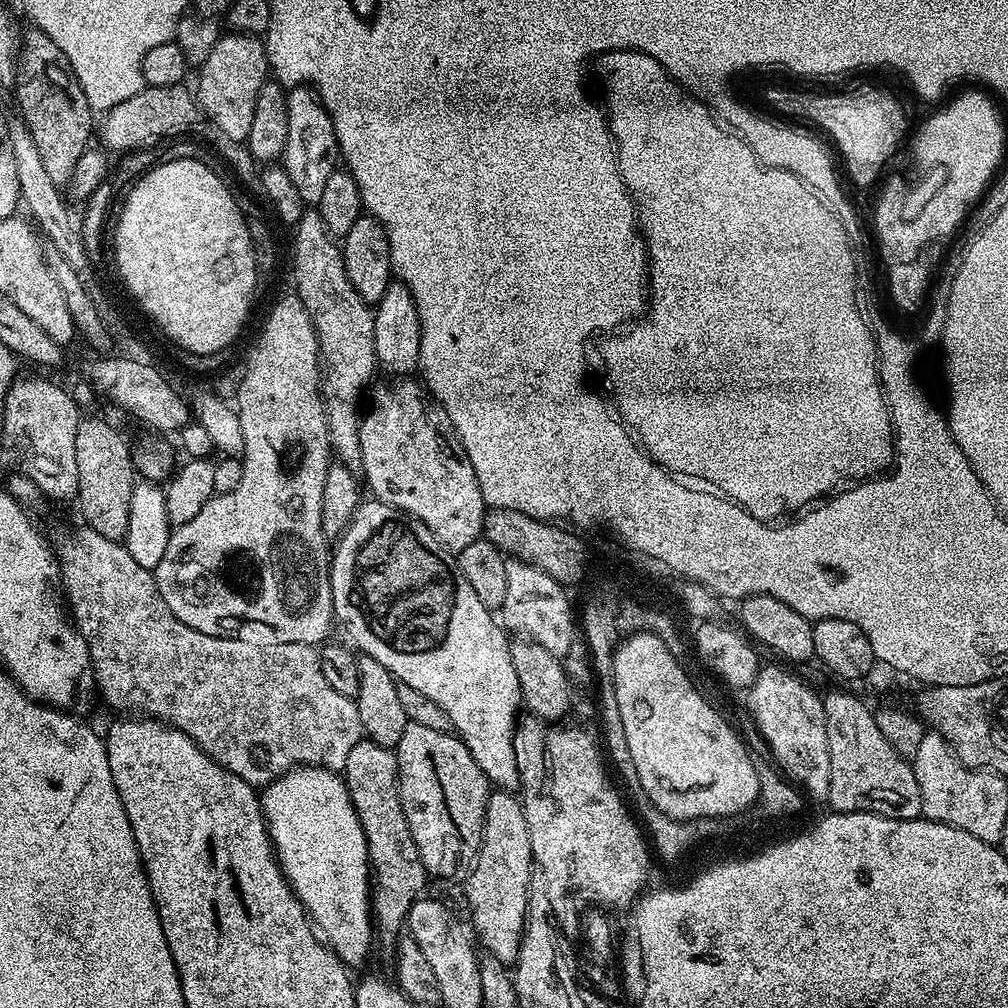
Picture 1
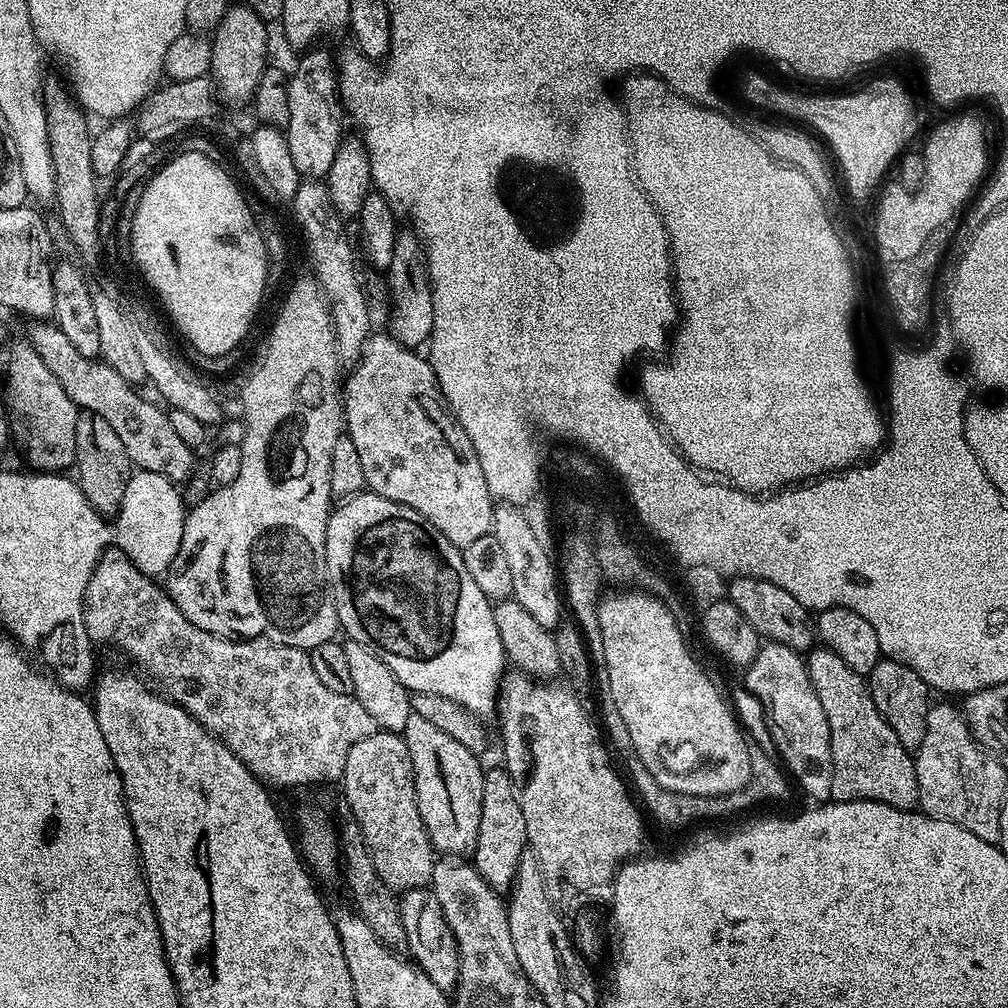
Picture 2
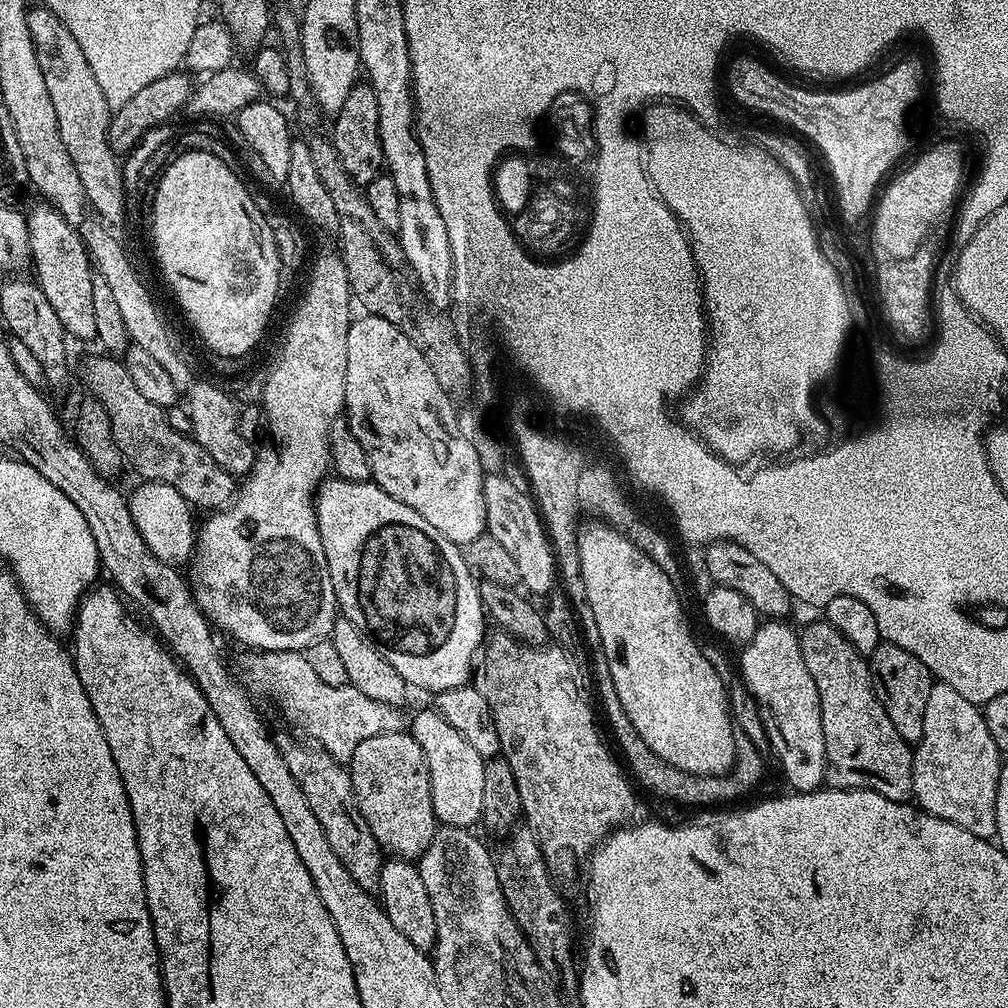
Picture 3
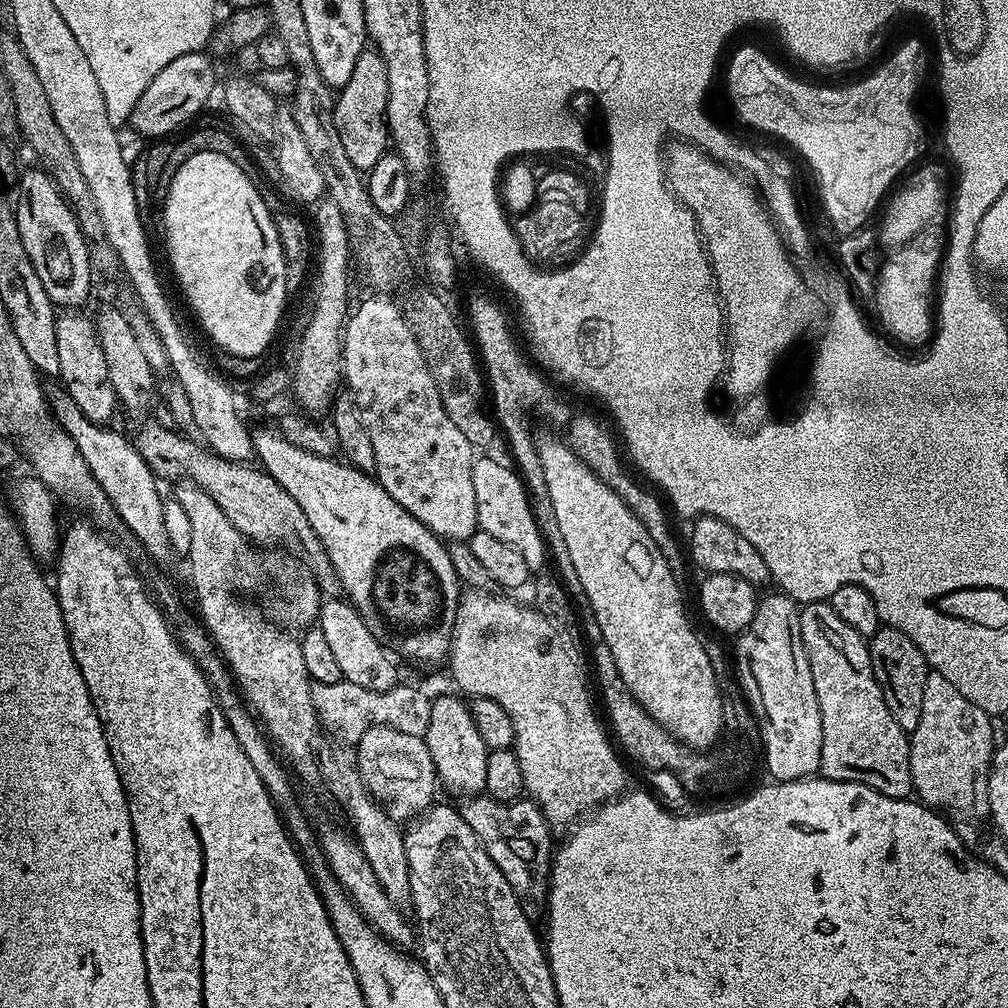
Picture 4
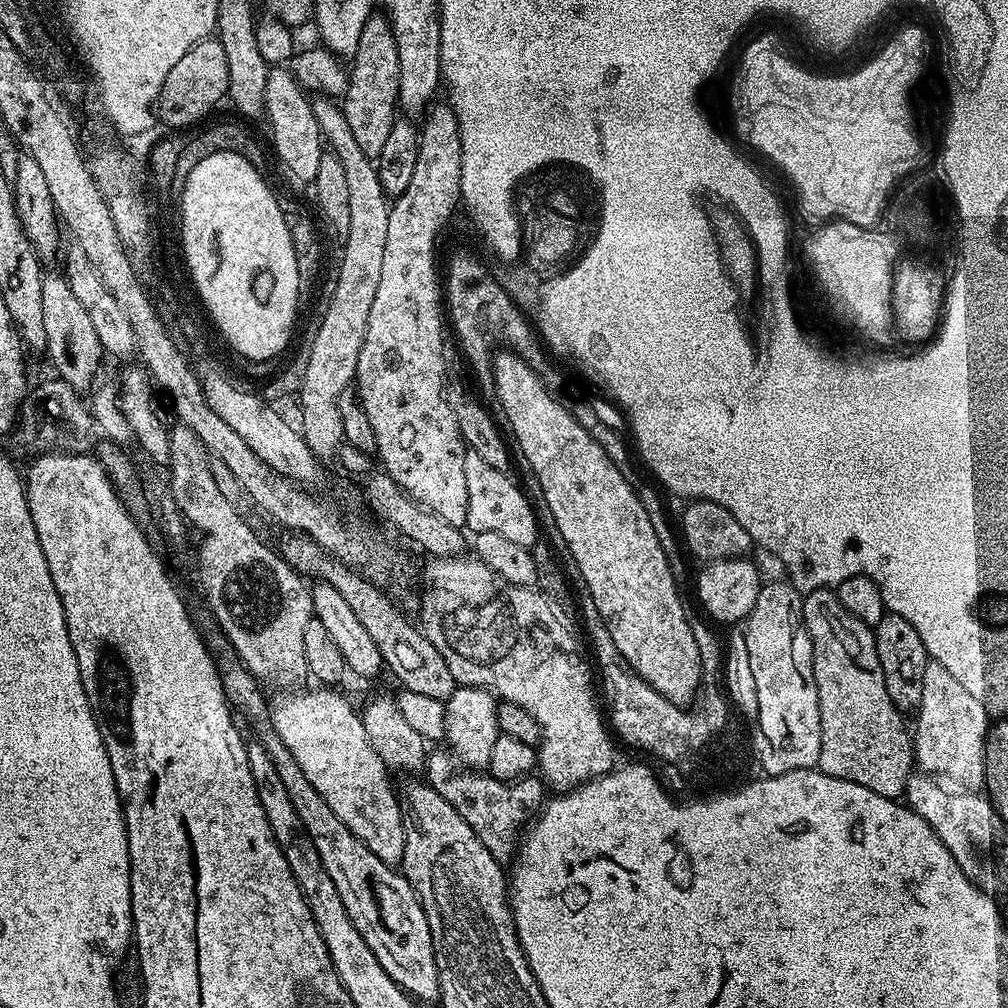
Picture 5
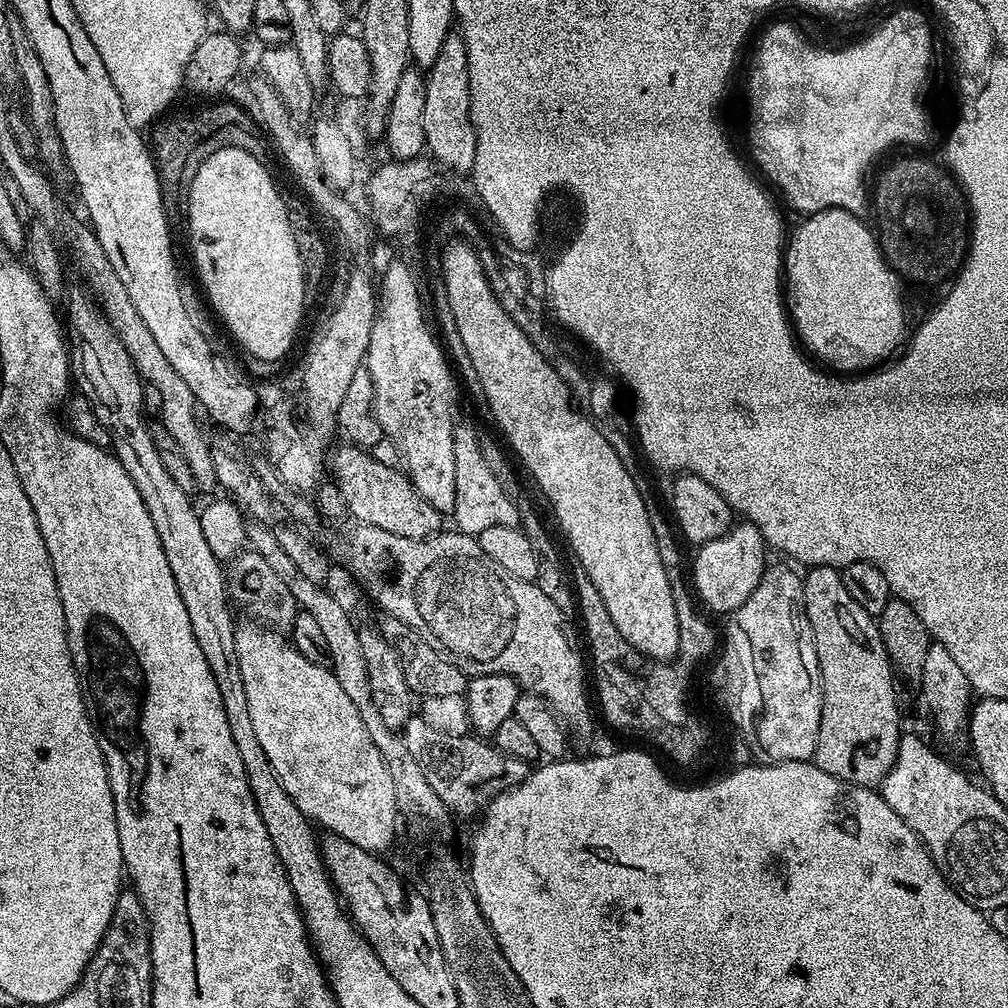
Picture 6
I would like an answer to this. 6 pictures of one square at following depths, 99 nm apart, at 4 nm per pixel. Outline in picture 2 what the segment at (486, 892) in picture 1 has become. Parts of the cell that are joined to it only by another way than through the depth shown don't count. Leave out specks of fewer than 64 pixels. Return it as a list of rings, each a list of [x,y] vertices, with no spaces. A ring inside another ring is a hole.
[[[503,766],[492,769],[489,767],[482,778],[482,818],[478,818],[478,842],[475,850],[470,853],[471,863],[492,888],[511,889],[512,880],[516,876],[516,868],[520,865],[521,860],[525,859],[527,842],[526,817],[522,815],[522,806],[512,775]]]

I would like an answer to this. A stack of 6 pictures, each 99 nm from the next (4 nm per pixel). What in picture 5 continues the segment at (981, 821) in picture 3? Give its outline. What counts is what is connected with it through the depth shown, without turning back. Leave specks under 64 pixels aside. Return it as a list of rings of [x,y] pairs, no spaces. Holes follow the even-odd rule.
[[[929,660],[922,674],[922,702],[915,713],[916,732],[912,736],[915,763],[921,773],[941,781],[953,780],[964,790],[976,790],[984,784],[984,751],[990,717],[965,688],[956,681],[946,666]]]

